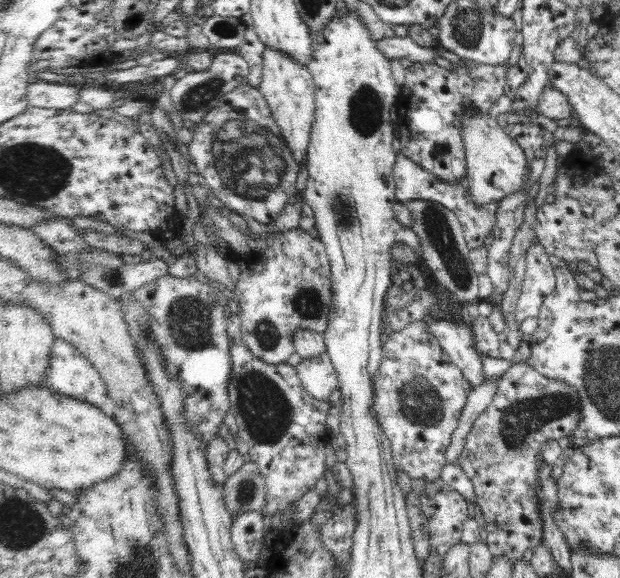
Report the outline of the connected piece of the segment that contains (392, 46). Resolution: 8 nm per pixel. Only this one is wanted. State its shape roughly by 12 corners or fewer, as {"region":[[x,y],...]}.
{"region":[[408,35],[376,45],[391,61],[435,63],[437,47],[422,47]]}

